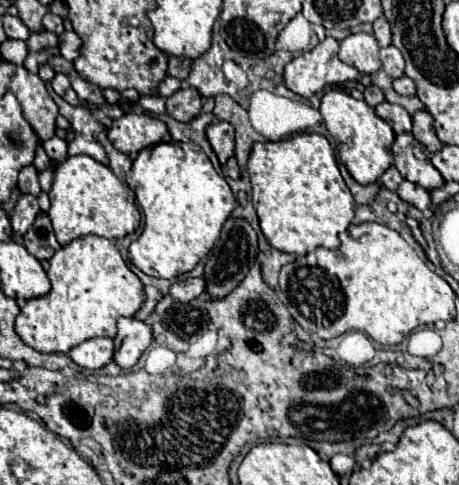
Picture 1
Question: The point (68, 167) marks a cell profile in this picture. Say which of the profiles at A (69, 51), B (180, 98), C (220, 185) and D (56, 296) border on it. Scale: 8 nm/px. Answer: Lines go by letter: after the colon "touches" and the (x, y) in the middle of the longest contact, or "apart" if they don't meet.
A: apart
B: apart
C: touches (133, 193)
D: touches (89, 234)

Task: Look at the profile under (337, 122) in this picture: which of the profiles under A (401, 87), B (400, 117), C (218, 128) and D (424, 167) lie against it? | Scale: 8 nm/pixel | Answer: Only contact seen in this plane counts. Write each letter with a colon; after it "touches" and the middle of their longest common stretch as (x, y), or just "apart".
A: apart
B: touches (385, 120)
C: apart
D: touches (391, 150)

